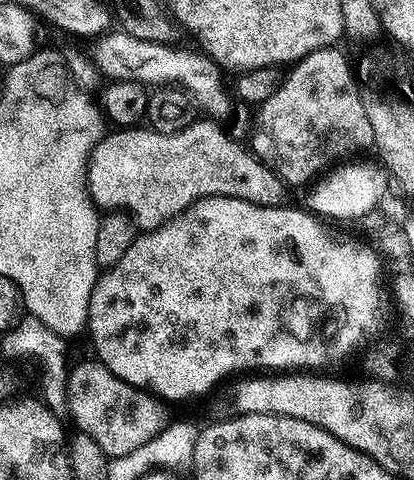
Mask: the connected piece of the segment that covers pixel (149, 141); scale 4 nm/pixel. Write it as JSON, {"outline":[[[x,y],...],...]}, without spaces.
{"outline":[[[194,119],[173,134],[157,133],[150,127],[121,127],[113,131],[117,133],[106,132],[101,142],[89,152],[89,163],[85,167],[85,184],[89,186],[93,204],[101,211],[124,211],[141,231],[160,228],[205,197],[234,197],[256,205],[282,204],[286,200],[285,182],[269,166],[257,160],[246,146],[244,149],[231,134],[224,133],[216,120],[204,120]]]}

